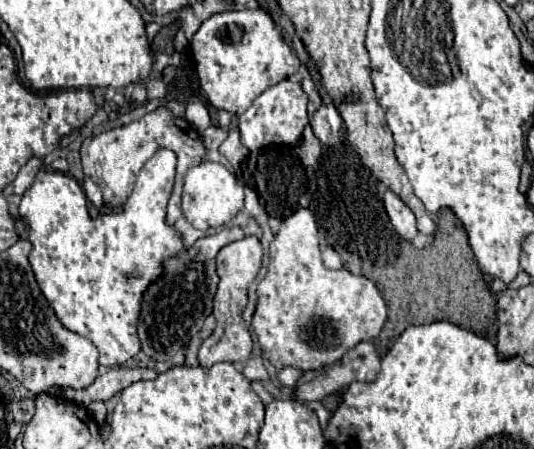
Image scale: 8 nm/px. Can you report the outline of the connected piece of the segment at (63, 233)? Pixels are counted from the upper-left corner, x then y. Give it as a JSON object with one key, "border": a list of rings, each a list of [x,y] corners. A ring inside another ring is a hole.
{"border":[[[159,147],[139,171],[135,189],[123,205],[123,211],[99,215],[95,221],[87,213],[87,199],[81,185],[67,173],[41,169],[35,177],[35,183],[21,197],[19,215],[29,225],[29,241],[33,243],[29,263],[33,267],[37,285],[63,327],[87,337],[99,349],[99,363],[105,367],[119,367],[141,351],[137,319],[143,291],[161,275],[161,261],[185,249],[175,227],[165,223],[165,207],[175,181],[175,163],[175,153]]]}

